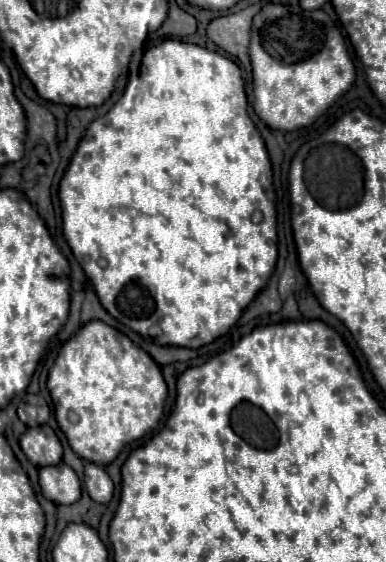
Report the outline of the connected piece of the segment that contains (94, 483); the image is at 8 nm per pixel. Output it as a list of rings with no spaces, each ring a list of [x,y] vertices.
[[[86,463],[86,471],[84,471],[84,485],[88,495],[92,497],[92,501],[96,503],[108,503],[112,499],[112,479],[108,477],[106,469],[96,465],[96,463]]]

